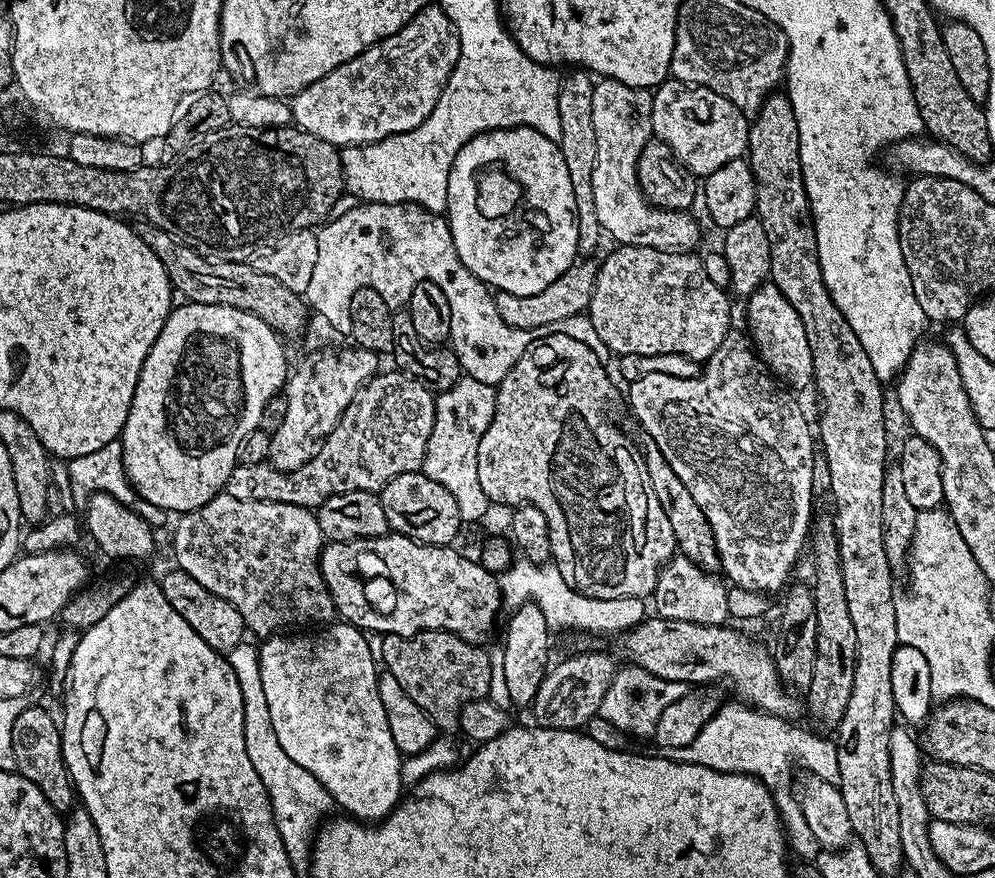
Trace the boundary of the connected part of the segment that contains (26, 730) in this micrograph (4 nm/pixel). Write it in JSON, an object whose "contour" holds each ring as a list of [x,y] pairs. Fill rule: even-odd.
{"contour":[[[26,706],[22,710],[22,714],[18,714],[18,718],[14,718],[13,750],[16,763],[15,771],[34,782],[38,789],[42,790],[42,794],[46,794],[46,802],[50,802],[50,806],[54,806],[56,812],[61,814],[71,812],[74,807],[74,789],[72,779],[68,777],[68,767],[65,766],[62,758],[60,729],[57,721],[52,721],[52,716],[46,709]]]}

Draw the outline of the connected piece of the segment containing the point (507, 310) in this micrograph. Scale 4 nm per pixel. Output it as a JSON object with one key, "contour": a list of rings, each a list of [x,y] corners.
{"contour":[[[584,258],[584,261],[582,260],[571,264],[559,278],[550,282],[550,286],[546,286],[546,290],[538,290],[538,294],[523,296],[509,292],[496,292],[494,296],[496,309],[498,314],[502,314],[502,322],[506,322],[506,326],[511,328],[527,328],[529,330],[544,328],[540,330],[548,330],[553,326],[563,325],[560,324],[563,320],[564,323],[571,322],[576,316],[587,313],[596,285],[597,265],[588,261],[591,259]]]}

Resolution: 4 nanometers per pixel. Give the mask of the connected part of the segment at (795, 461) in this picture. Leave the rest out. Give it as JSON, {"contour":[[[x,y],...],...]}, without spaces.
{"contour":[[[729,330],[726,338],[722,338],[722,346],[718,346],[718,350],[714,350],[714,354],[703,365],[699,376],[687,380],[686,378],[670,378],[670,374],[646,374],[642,378],[631,381],[627,388],[628,404],[632,407],[637,422],[644,427],[645,433],[643,435],[656,443],[658,450],[662,450],[662,458],[666,458],[666,462],[670,462],[674,474],[678,474],[678,478],[682,478],[682,483],[686,485],[686,490],[690,490],[694,502],[698,502],[698,506],[702,506],[702,510],[706,514],[706,522],[710,522],[710,530],[714,530],[714,538],[720,551],[720,566],[723,575],[735,587],[745,588],[748,592],[769,594],[768,592],[778,591],[777,593],[779,593],[789,583],[790,577],[788,575],[791,574],[792,567],[795,566],[796,559],[800,556],[800,551],[803,548],[805,551],[806,541],[809,539],[810,529],[814,523],[812,479],[816,476],[818,456],[817,453],[816,456],[812,453],[812,444],[814,448],[813,425],[812,428],[808,425],[808,420],[804,417],[799,402],[792,397],[795,395],[781,387],[770,375],[768,369],[764,367],[763,360],[756,355],[751,335],[744,330],[741,332]]]}

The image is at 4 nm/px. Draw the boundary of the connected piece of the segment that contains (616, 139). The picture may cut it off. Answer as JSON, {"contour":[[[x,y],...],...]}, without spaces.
{"contour":[[[600,78],[592,85],[592,105],[594,106],[594,138],[598,138],[598,162],[594,162],[594,178],[592,185],[594,186],[594,210],[598,214],[598,222],[601,229],[605,233],[608,232],[616,239],[617,245],[629,244],[630,246],[642,246],[643,248],[660,248],[663,252],[677,251],[690,252],[699,249],[700,244],[700,224],[692,217],[691,211],[675,212],[674,210],[666,210],[665,208],[655,208],[648,199],[644,197],[644,191],[640,188],[640,179],[638,178],[638,158],[642,154],[642,150],[646,146],[646,142],[653,139],[652,131],[652,92],[647,88],[635,88],[634,86],[626,86],[617,80]]]}

